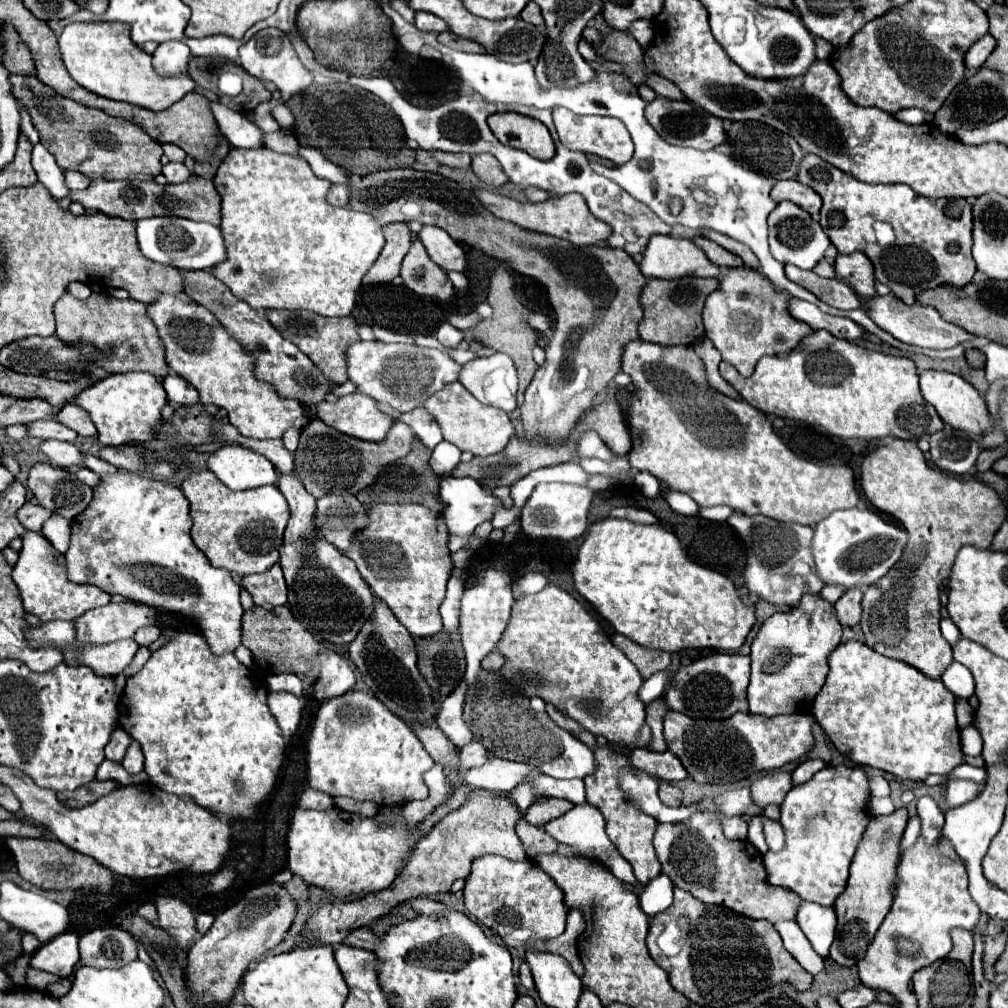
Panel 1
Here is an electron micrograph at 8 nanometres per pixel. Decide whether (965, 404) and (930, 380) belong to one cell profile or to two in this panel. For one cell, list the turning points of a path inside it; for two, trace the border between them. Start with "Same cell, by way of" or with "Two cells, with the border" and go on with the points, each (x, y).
Same cell, by way of (949, 392)

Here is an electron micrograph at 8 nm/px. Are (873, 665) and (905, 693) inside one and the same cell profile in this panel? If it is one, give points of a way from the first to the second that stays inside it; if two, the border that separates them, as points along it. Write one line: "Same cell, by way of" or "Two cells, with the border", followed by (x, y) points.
Same cell, by way of (890, 665), (901, 681)

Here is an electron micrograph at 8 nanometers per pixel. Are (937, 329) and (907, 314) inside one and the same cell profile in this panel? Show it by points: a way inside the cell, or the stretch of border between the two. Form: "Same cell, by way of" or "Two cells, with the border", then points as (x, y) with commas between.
Same cell, by way of (922, 317)

